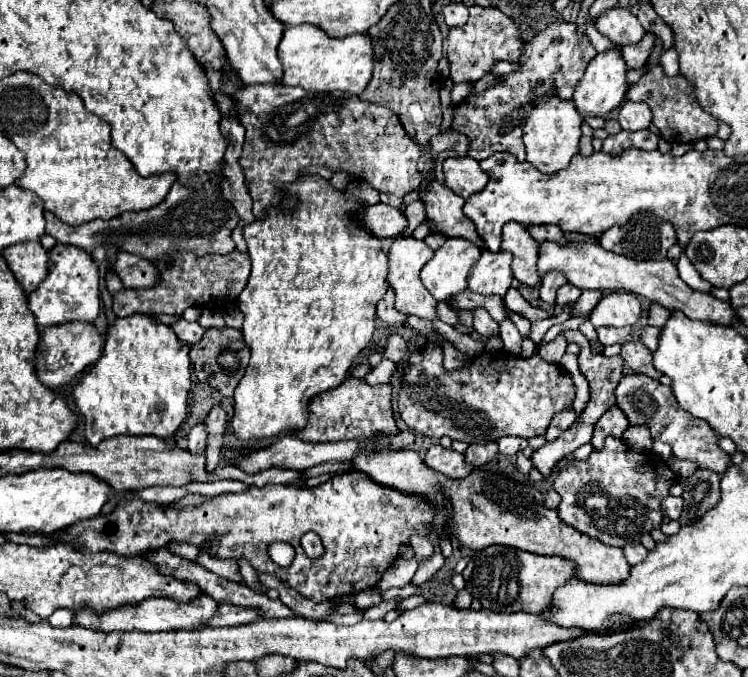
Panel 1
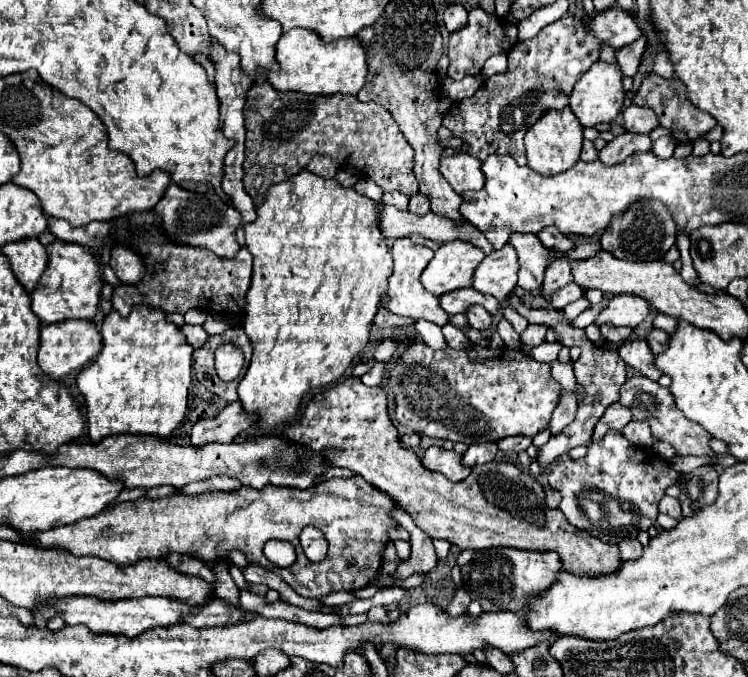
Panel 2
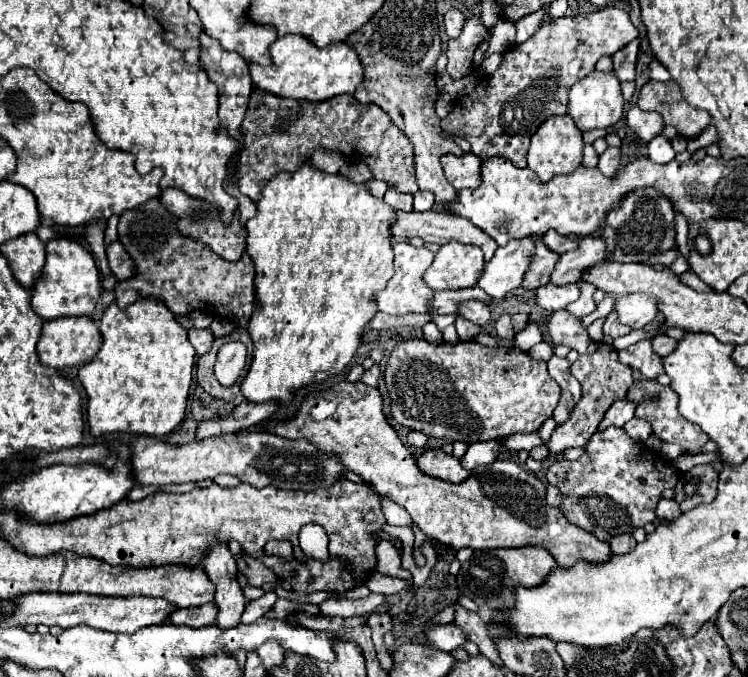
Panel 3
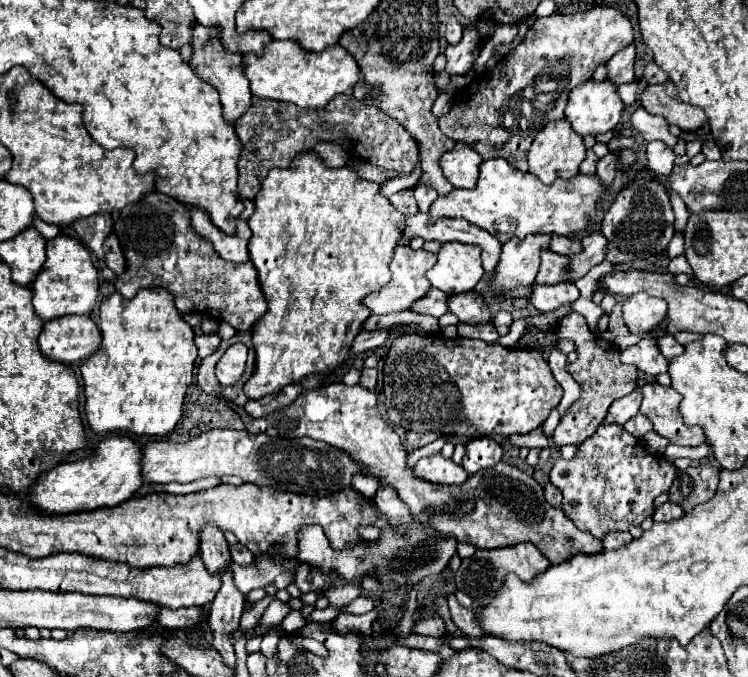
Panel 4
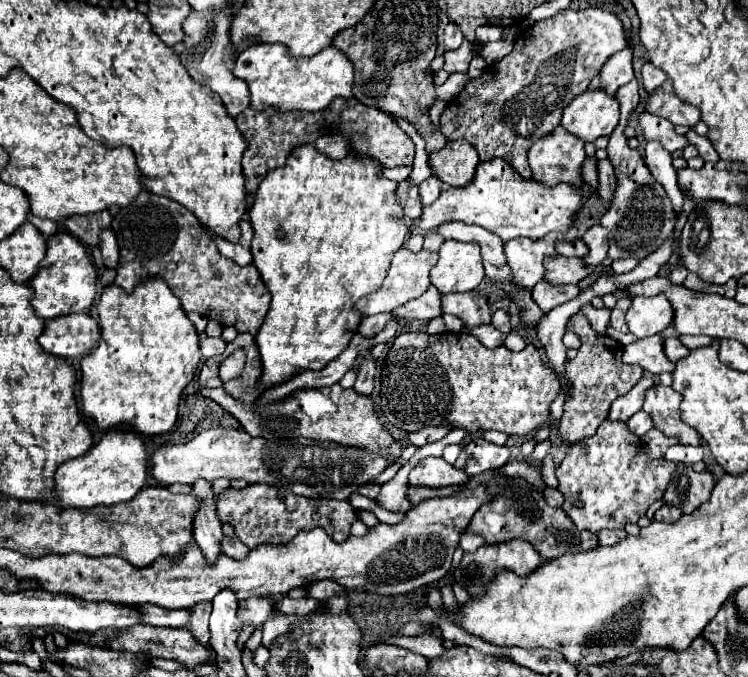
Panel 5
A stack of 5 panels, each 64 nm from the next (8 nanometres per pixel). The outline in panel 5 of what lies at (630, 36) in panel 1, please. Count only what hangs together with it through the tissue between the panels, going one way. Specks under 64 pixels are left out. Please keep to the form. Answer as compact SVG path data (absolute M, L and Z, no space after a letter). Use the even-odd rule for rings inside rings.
M588 8L588 10L566 10L558 12L546 20L532 24L522 30L514 40L514 50L504 56L500 62L488 66L480 78L474 78L466 84L466 88L456 98L456 108L452 104L446 106L440 118L440 130L448 140L466 140L476 150L480 160L504 158L518 170L524 178L530 178L528 166L528 150L532 142L556 128L562 118L562 110L566 104L584 88L588 88L590 80L600 72L604 62L614 54L628 46L628 32L622 20L606 10L606 8Z

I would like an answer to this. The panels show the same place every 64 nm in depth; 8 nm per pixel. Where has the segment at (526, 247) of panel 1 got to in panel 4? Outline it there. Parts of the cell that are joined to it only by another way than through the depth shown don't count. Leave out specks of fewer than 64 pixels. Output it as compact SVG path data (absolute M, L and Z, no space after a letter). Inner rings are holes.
M542 250L542 262L534 284L558 284L564 280L564 266L568 264L566 256L560 256L552 250Z

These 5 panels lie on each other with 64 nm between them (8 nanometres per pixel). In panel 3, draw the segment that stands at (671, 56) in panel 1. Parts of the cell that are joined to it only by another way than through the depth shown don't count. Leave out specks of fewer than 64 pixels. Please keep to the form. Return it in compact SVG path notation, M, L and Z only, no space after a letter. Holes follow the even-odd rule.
M652 60L652 64L650 64L650 78L666 82L666 80L670 80L670 72L668 72L668 68L662 62Z

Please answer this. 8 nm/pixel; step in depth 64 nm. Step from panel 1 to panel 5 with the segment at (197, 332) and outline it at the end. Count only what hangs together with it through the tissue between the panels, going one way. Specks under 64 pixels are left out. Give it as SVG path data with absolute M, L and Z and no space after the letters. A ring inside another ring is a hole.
M210 336L200 338L200 350L202 350L202 356L204 358L222 354L224 352L224 346L226 346L226 342L222 338L210 338Z

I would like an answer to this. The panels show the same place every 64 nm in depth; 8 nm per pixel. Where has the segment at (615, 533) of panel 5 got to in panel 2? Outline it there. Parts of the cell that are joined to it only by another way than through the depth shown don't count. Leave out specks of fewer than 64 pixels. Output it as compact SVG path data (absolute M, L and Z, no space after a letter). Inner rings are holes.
M624 540L618 544L618 548L624 560L638 560L642 556L642 544L638 540Z

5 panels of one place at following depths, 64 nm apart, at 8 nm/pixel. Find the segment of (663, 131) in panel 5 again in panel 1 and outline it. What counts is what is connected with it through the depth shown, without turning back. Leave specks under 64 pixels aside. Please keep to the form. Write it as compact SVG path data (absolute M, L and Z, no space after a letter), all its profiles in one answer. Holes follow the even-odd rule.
M626 100L618 110L618 122L624 130L644 130L650 126L652 112L644 102Z

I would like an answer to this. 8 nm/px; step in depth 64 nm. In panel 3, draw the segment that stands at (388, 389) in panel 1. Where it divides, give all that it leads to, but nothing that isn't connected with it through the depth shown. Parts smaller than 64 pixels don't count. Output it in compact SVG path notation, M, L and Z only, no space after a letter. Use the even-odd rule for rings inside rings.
M342 380L324 390L324 398L305 397L296 416L270 422L268 432L290 440L306 438L318 450L340 456L344 468L372 484L380 496L406 508L426 538L436 538L454 550L540 546L550 550L562 568L572 568L578 560L596 564L610 560L612 552L608 542L600 542L594 534L570 524L560 508L548 506L546 486L512 460L496 460L488 466L478 466L470 472L468 480L460 484L424 474L412 450L400 442L398 432L388 424L382 408L384 400L378 388L366 388L364 382Z

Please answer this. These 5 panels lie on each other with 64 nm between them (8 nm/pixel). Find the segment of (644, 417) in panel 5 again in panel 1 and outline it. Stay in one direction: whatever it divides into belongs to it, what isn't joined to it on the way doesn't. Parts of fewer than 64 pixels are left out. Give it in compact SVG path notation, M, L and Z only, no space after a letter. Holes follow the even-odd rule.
M628 426L622 440L630 450L636 452L648 452L652 448L652 438L646 426Z

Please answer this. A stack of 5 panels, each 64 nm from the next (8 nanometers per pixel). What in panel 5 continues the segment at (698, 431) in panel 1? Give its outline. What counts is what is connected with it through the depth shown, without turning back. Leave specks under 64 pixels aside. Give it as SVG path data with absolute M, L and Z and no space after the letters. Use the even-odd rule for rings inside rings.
M654 384L648 392L646 392L646 400L644 400L644 412L652 416L654 420L654 428L658 428L664 436L676 438L680 444L700 444L700 434L684 424L680 420L680 394L674 392L672 388L666 388L662 384Z

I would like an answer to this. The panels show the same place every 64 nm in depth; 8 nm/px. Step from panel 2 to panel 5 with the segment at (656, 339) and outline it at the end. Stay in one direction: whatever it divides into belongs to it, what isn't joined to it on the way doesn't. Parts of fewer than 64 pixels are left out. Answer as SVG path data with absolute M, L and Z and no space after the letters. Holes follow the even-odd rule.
M666 338L664 340L664 352L666 352L668 360L672 360L672 362L678 362L680 358L688 356L688 348L682 346L678 338Z

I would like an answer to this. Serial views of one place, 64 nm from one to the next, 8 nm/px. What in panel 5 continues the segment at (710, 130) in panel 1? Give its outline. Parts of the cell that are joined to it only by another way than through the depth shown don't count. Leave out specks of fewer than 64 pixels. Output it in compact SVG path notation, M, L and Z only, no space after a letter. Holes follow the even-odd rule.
M666 80L662 86L658 86L646 100L646 112L662 116L670 120L672 124L682 124L682 126L696 126L700 122L700 110L696 106L690 106L682 102L672 88L672 82Z

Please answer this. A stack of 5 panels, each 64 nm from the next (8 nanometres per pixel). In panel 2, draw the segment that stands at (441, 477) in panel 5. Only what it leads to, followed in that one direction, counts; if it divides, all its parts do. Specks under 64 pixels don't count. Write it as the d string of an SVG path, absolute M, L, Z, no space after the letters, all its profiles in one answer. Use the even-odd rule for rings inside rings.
M430 446L424 452L422 462L428 470L440 472L452 482L460 482L470 474L470 468L462 464L462 456L456 454L454 450L442 450L438 446Z

